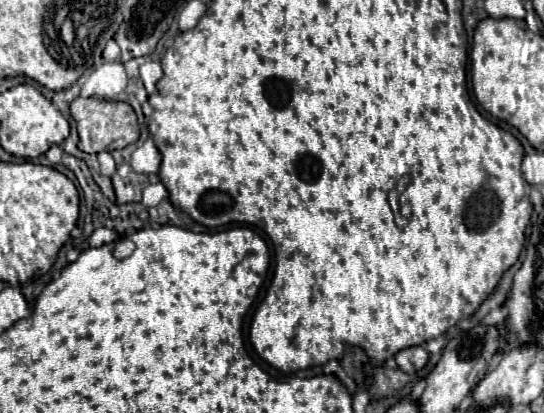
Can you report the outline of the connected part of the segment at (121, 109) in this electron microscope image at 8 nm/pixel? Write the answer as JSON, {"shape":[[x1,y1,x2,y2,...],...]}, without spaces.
{"shape":[[77,97,71,103,71,117,75,119,79,142,78,148,83,152,112,153,115,149,123,149,139,139,139,123,133,107,129,103,105,101,97,97]]}

